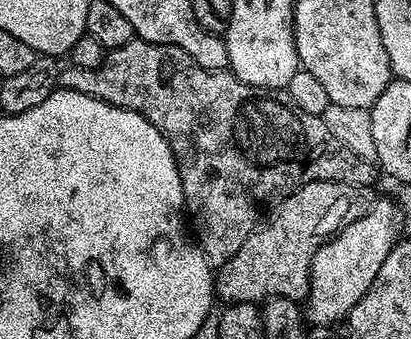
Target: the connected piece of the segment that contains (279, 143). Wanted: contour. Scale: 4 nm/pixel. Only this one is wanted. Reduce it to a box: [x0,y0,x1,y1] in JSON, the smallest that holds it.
[57,39,379,267]

